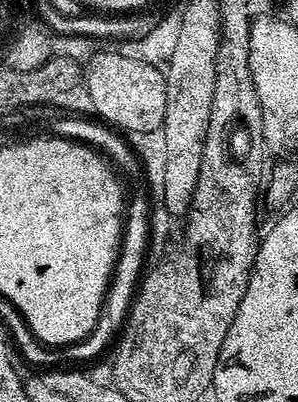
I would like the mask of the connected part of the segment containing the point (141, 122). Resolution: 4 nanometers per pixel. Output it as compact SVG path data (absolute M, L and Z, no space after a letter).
M125 52L98 53L90 61L86 69L86 93L90 96L90 105L99 113L106 125L128 133L154 133L161 130L164 123L164 107L168 107L168 91L166 90L166 75L161 68L130 58Z

